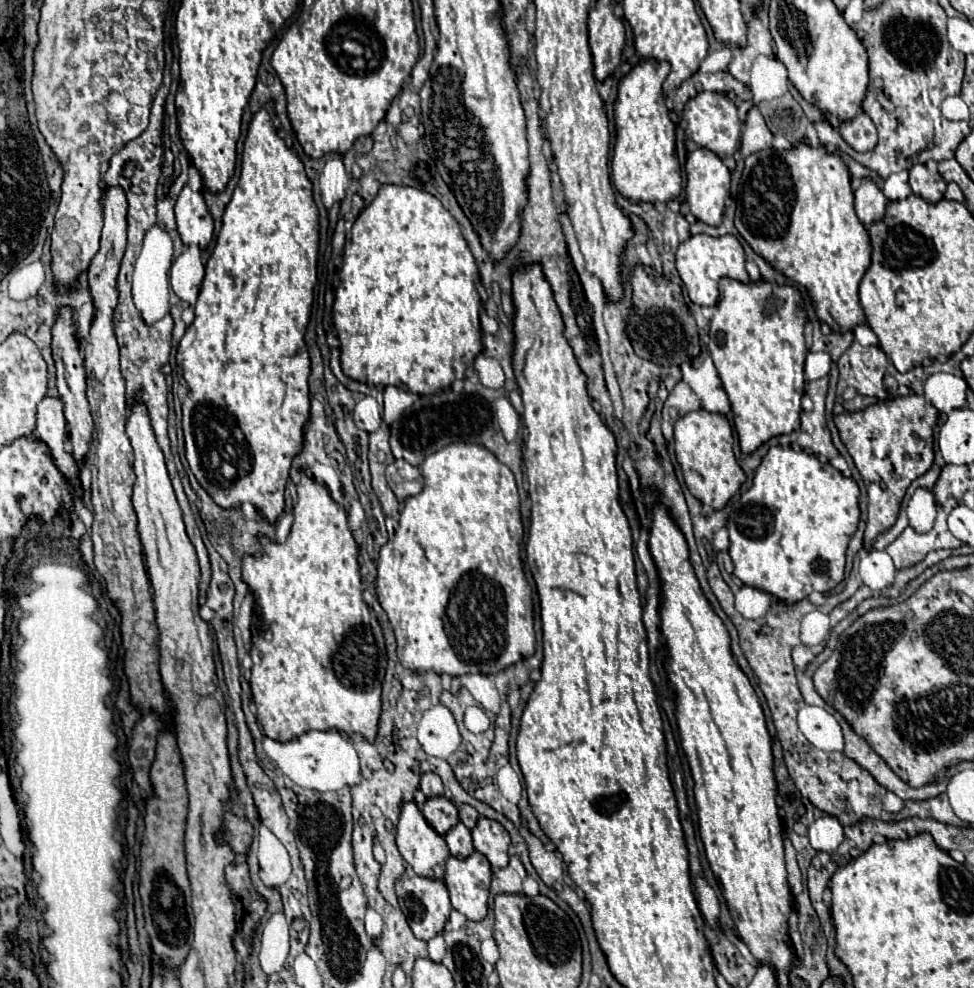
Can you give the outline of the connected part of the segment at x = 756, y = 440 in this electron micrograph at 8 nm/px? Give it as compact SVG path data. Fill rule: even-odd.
M720 278L720 300L714 308L714 316L710 320L710 344L708 344L708 350L710 350L710 356L714 360L714 366L718 370L718 376L722 380L722 386L730 398L730 404L732 404L732 412L734 412L734 424L736 424L736 430L738 430L738 440L740 440L740 448L742 448L742 454L750 454L754 452L762 442L766 442L768 438L772 436L780 436L780 434L790 434L794 432L798 426L800 426L800 398L804 394L804 384L806 384L806 378L804 378L804 358L806 358L806 338L804 338L804 326L806 326L806 308L804 308L804 296L798 288L794 286L778 286L778 284L770 284L766 280L762 280L760 284L756 282L738 282L738 280L732 280L732 278Z

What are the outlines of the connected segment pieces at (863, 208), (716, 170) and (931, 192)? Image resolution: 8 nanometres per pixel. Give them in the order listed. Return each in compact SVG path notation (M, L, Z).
M862 178L860 186L854 190L854 198L856 198L856 214L864 226L870 226L872 222L884 218L888 200L872 178Z
M696 148L687 157L685 171L686 202L690 206L690 212L706 224L712 222L710 226L720 226L722 212L724 212L724 200L728 198L728 192L730 192L730 170L724 166L724 162L712 150Z
M916 164L910 168L910 186L912 192L922 196L928 202L938 202L944 198L946 182L938 174L932 174L924 164Z

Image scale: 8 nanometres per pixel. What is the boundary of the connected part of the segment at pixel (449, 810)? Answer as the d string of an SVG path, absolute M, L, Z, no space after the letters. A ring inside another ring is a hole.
M432 796L422 808L424 818L438 834L446 834L458 822L458 808L446 796Z

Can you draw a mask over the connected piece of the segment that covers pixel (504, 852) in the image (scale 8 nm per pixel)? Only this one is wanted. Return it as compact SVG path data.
M480 816L478 824L472 830L472 840L474 840L474 848L482 852L494 868L508 866L508 858L510 858L508 848L512 840L500 822Z

